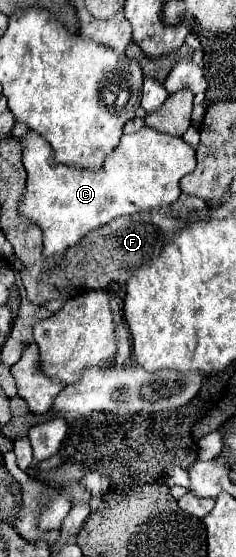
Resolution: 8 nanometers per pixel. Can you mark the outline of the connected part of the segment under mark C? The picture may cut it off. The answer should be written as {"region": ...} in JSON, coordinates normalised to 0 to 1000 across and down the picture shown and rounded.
{"region":[[[602,228],[559,242],[517,242],[500,264],[441,285],[424,303],[322,303],[229,293],[203,257],[136,232],[76,253],[119,311],[76,382],[178,411],[178,461],[203,479],[246,476],[280,451],[364,418],[449,404],[500,386],[559,386],[737,364],[771,346],[763,321],[831,300],[822,268],[805,260],[763,246],[720,246],[636,228]]]}

